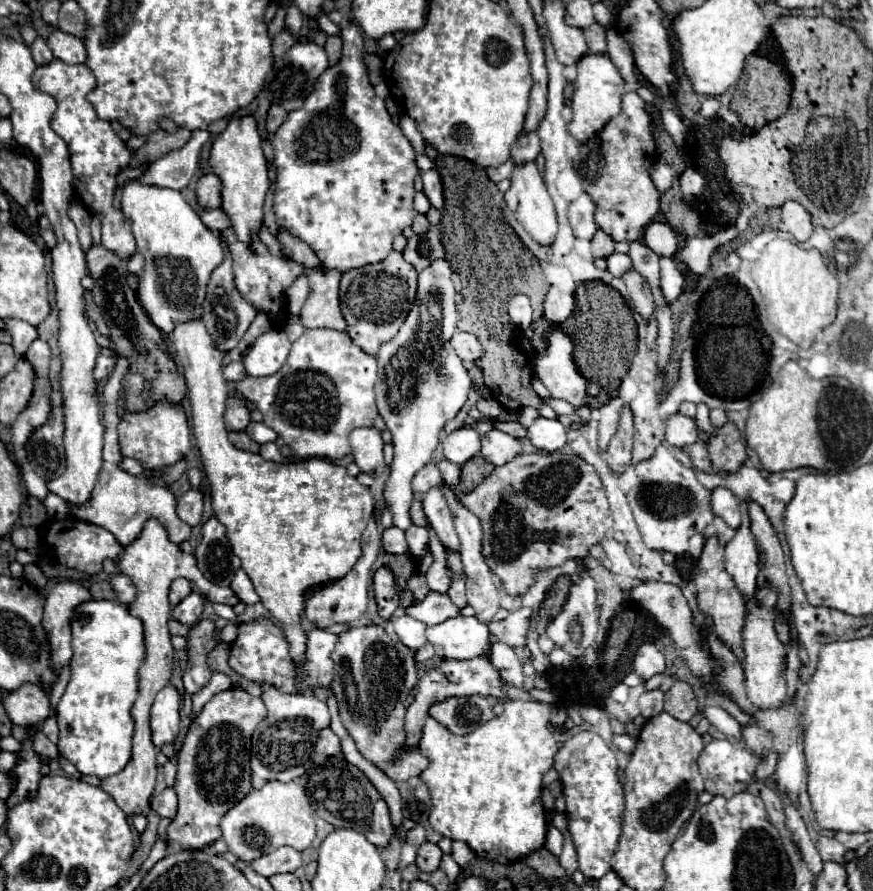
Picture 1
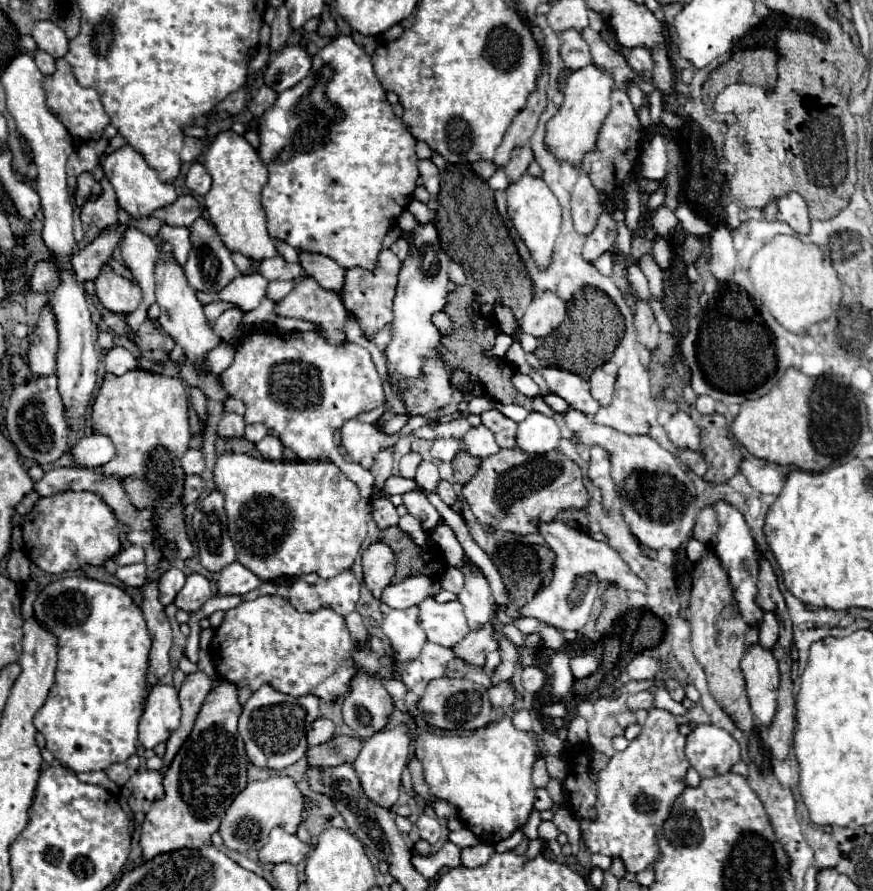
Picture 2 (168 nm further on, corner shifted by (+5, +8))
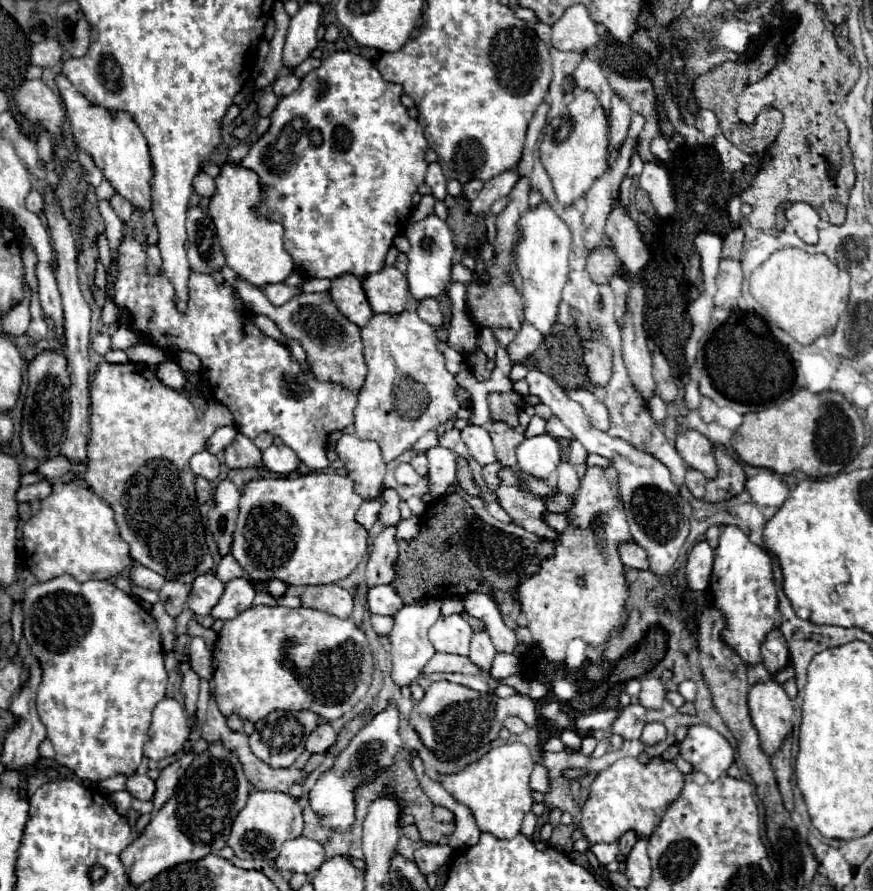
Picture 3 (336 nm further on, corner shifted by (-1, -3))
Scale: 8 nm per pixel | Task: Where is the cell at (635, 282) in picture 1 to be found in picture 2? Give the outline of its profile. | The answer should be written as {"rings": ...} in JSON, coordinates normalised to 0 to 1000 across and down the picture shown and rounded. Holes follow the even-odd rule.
{"rings":[[[725,333],[725,336],[727,336],[725,349],[727,349],[727,367],[732,374],[732,383],[734,383],[734,387],[750,392],[755,385],[755,367],[750,363],[748,347],[743,345],[743,340],[734,338],[732,333]]]}

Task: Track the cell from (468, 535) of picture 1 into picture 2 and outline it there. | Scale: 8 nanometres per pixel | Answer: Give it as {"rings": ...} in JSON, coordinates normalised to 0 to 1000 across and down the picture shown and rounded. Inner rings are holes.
{"rings":[[[533,625],[523,639],[533,648],[533,657],[523,670],[533,684],[537,704],[546,706],[549,701],[553,701],[562,695],[562,681],[567,675],[562,670],[562,661],[560,661],[560,654],[558,654],[553,641],[537,625]]]}

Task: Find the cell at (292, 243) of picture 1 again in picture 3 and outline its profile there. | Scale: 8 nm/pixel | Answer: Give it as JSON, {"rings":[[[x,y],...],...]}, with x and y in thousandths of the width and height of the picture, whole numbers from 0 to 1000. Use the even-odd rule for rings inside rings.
{"rings":[[[393,308],[393,310],[386,310],[381,314],[381,321],[379,321],[379,332],[386,341],[386,346],[402,359],[407,361],[411,368],[416,368],[425,355],[427,355],[427,348],[425,348],[425,341],[416,328],[416,321],[414,321],[414,314],[402,310],[402,308]]]}

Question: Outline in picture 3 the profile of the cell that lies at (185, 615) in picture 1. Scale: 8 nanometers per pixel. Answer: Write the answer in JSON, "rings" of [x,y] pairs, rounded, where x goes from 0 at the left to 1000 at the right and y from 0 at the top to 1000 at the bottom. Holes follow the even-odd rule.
{"rings":[[[244,642],[226,646],[223,653],[221,653],[221,662],[219,662],[216,671],[214,671],[214,680],[223,689],[235,691],[251,676],[255,662],[258,662],[258,655]]]}

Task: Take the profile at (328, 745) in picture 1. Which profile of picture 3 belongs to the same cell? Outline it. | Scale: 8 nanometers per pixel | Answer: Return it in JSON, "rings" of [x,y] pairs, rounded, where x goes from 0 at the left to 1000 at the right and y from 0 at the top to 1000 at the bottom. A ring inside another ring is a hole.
{"rings":[[[365,813],[352,828],[349,833],[349,840],[352,844],[356,846],[365,846],[365,844],[372,844],[381,833],[386,831],[386,822],[377,815],[377,813]]]}

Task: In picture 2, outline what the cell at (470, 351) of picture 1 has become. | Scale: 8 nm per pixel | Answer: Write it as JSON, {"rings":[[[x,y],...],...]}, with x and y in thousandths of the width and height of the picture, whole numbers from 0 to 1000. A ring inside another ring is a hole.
{"rings":[[[501,351],[501,356],[496,356],[496,365],[501,365],[501,369],[507,376],[517,376],[517,371],[519,371],[519,363],[510,351]]]}

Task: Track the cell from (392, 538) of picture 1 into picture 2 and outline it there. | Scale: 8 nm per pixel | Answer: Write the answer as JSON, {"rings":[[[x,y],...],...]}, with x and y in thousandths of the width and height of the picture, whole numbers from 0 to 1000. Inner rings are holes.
{"rings":[[[441,558],[441,562],[432,562],[432,567],[427,567],[427,576],[425,578],[427,578],[427,582],[430,582],[434,594],[450,591],[457,585],[455,571],[448,567],[448,562],[443,558]]]}

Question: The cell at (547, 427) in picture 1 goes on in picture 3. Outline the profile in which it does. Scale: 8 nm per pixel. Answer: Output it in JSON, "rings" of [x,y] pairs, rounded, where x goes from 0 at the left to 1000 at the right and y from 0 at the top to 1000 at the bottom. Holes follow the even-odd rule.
{"rings":[[[620,487],[601,492],[592,503],[592,525],[617,539],[627,539],[643,519],[640,498],[636,492]]]}

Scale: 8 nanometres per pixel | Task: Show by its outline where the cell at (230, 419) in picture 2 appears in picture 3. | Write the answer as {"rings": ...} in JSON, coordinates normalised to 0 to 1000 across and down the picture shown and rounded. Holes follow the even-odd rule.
{"rings":[[[271,487],[271,492],[265,496],[262,503],[258,503],[258,521],[262,525],[292,525],[301,523],[299,505],[278,487]]]}

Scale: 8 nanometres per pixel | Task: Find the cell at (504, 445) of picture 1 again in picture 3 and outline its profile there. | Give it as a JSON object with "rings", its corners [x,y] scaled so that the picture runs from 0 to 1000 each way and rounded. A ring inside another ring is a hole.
{"rings":[[[537,476],[537,478],[533,478],[528,483],[528,494],[535,498],[540,514],[549,523],[558,523],[558,521],[565,521],[569,516],[567,514],[567,503],[565,503],[562,489],[558,487],[556,480]]]}

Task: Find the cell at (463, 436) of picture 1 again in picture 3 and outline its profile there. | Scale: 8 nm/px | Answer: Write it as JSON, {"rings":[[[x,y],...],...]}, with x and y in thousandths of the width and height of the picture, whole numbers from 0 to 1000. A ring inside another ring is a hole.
{"rings":[[[498,501],[498,503],[489,505],[489,514],[491,514],[491,530],[489,530],[491,552],[489,554],[503,559],[521,541],[523,512],[512,503]]]}

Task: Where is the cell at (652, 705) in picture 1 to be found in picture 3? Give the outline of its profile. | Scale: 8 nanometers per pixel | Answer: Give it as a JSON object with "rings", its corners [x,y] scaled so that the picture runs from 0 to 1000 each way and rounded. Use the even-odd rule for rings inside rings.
{"rings":[[[723,790],[723,792],[714,795],[711,804],[700,815],[700,824],[709,824],[716,831],[732,828],[737,822],[737,815],[739,815],[739,801],[741,801],[741,797],[734,790]]]}

